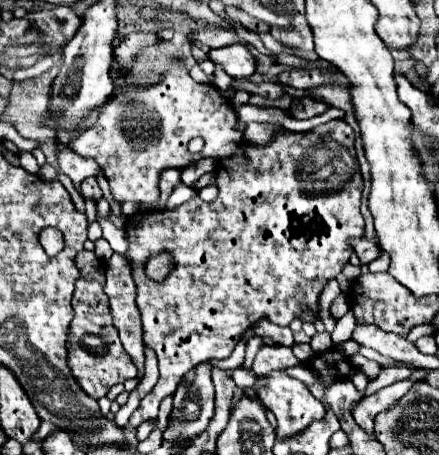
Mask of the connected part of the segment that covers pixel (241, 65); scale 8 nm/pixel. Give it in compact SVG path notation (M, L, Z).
M228 45L228 47L222 47L222 49L212 49L208 53L208 57L216 63L220 63L228 75L232 77L250 77L258 63L254 59L254 55L248 51L246 45Z

